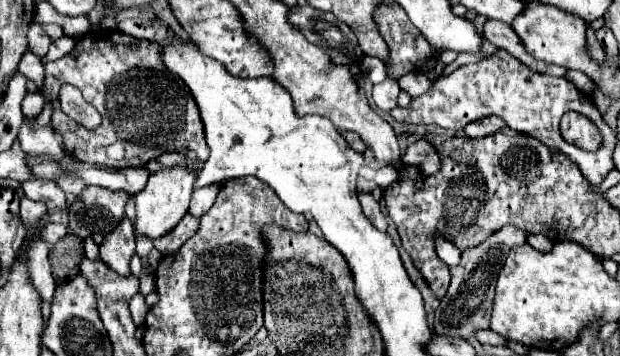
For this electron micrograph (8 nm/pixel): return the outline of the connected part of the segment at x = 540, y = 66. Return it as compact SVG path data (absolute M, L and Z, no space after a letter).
M487 21L483 27L483 35L489 43L493 43L499 49L505 49L507 53L511 53L515 59L519 59L521 63L525 63L527 67L531 67L537 73L547 73L547 75L557 75L557 77L565 77L567 69L559 67L559 65L549 65L549 63L541 63L539 59L535 59L533 55L529 55L525 51L525 45L521 43L519 35L513 31L511 25L501 23L501 21Z

